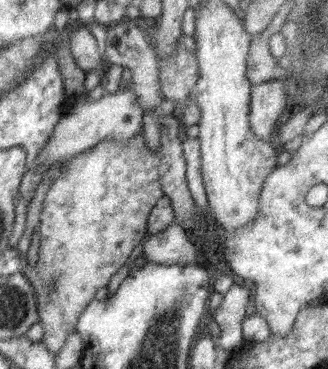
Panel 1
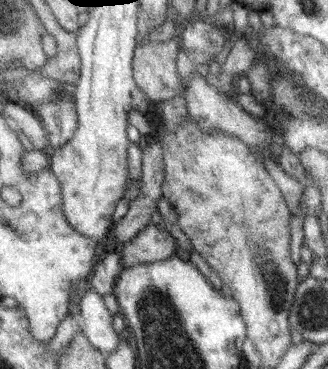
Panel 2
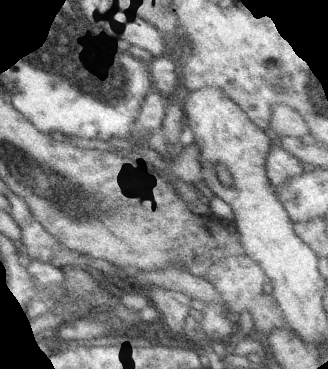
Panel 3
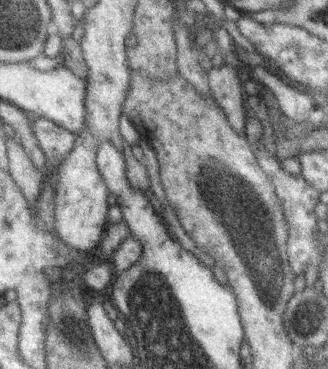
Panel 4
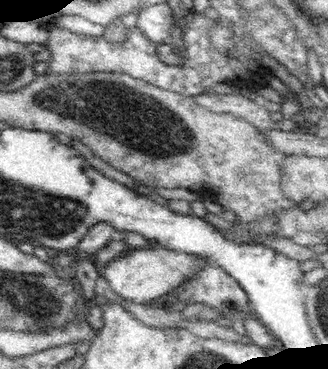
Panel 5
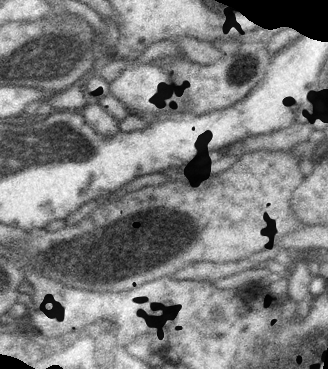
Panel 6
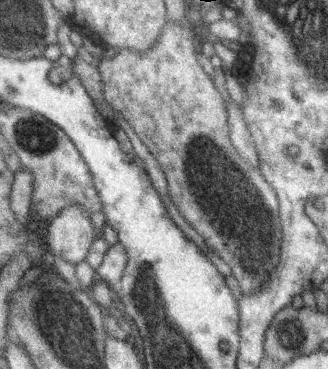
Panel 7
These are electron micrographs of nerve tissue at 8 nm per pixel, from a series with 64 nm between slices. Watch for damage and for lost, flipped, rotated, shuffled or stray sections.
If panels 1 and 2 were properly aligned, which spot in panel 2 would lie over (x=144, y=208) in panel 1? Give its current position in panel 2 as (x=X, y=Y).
(x=183, y=208)

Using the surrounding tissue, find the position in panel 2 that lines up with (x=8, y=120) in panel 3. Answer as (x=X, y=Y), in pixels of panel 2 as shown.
(x=256, y=326)

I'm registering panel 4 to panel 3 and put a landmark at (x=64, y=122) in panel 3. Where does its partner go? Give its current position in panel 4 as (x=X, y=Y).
(x=211, y=292)

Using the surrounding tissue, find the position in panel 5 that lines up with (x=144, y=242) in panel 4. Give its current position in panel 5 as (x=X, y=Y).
(x=109, y=213)

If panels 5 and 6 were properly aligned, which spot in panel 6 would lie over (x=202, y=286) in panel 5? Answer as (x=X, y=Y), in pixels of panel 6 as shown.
(x=213, y=87)

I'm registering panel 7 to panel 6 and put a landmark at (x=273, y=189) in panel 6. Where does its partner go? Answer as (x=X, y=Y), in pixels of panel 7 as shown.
(x=143, y=77)

